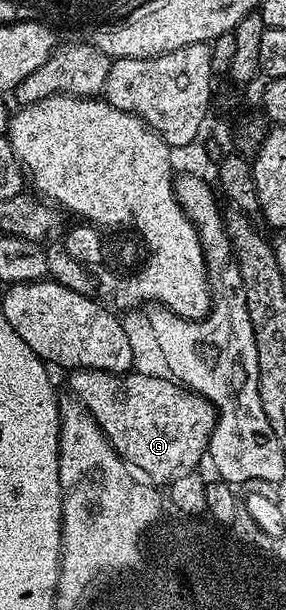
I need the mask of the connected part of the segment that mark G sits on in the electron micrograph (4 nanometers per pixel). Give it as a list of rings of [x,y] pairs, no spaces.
[[[90,367],[74,370],[69,379],[69,387],[73,390],[72,398],[83,404],[91,413],[91,417],[95,417],[107,441],[120,453],[130,468],[136,469],[154,485],[168,485],[200,468],[201,459],[203,463],[209,449],[213,427],[217,424],[217,409],[202,395],[172,378],[160,379],[157,375],[133,374],[122,377],[112,371],[95,371]]]

